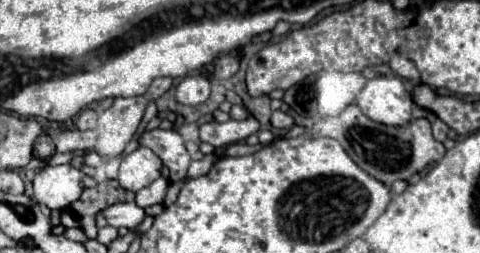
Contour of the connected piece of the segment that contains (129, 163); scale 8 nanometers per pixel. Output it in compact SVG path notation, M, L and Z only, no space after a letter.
M139 146L135 152L123 156L117 180L125 190L139 192L161 176L161 168L161 158L153 150Z

